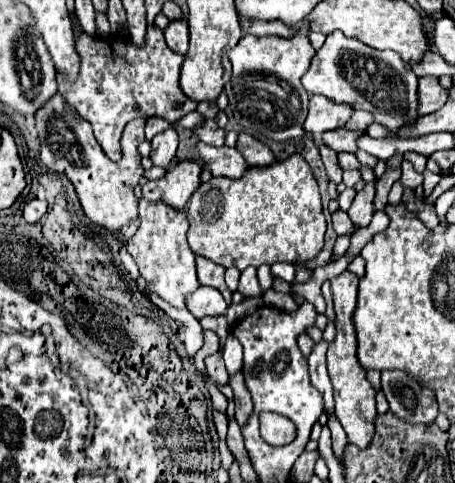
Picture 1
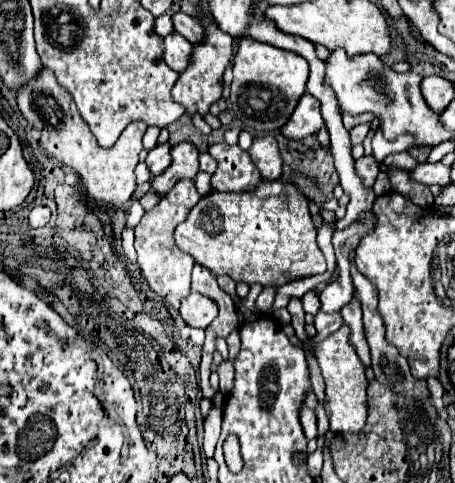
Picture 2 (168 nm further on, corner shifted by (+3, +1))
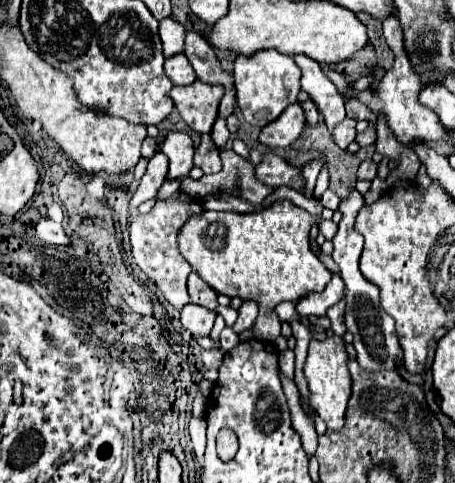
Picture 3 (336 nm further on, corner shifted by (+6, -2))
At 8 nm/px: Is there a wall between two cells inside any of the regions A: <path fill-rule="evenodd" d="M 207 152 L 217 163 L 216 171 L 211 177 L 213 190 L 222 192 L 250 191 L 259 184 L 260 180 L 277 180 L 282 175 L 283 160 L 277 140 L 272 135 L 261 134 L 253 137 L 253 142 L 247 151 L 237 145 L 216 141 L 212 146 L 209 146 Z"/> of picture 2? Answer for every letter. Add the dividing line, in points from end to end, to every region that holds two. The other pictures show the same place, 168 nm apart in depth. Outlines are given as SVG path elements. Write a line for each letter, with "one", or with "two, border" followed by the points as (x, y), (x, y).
A: two, border (247, 150), (249, 158), (263, 178)

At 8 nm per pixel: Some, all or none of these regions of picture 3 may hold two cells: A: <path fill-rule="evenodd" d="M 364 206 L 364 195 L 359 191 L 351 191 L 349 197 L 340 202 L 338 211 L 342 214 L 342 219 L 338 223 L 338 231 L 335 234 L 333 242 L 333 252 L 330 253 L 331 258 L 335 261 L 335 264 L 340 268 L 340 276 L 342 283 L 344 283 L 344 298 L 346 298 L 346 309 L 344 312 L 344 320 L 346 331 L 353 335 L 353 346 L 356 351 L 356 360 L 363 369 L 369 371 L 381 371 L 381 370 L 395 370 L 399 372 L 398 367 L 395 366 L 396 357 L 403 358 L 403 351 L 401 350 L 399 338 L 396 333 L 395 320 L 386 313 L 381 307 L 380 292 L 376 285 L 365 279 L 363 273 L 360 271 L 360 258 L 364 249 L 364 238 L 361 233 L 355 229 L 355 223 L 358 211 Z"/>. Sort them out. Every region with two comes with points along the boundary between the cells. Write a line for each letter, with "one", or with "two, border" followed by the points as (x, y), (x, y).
A: one

